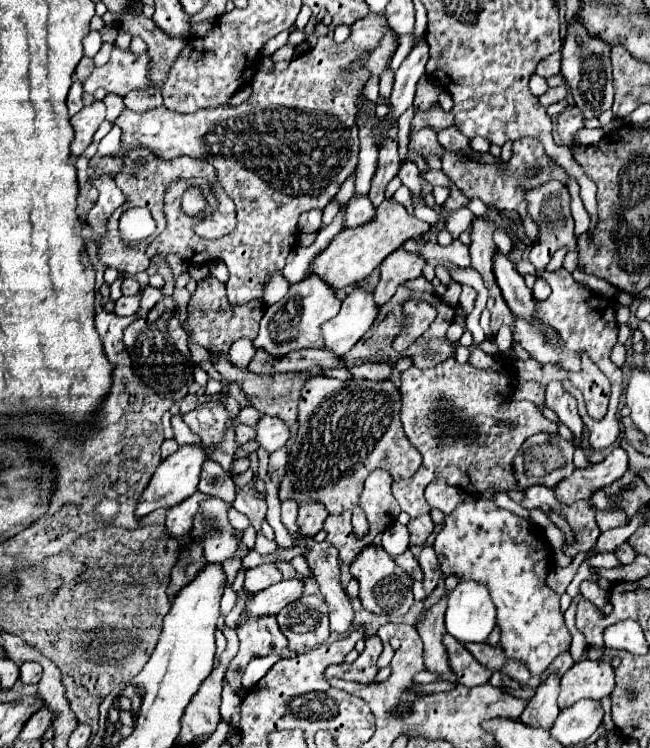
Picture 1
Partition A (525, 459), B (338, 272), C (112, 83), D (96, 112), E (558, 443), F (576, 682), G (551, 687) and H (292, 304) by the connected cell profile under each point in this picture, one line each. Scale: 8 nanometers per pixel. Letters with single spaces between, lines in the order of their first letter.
A E
B
C
D
F
G
H

